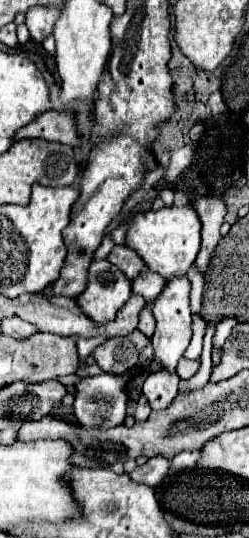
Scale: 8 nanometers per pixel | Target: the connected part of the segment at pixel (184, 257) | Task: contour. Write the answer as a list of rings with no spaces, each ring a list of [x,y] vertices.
[[[163,207],[159,211],[145,211],[145,215],[137,217],[135,223],[129,227],[125,245],[135,249],[149,269],[155,269],[155,273],[161,273],[167,279],[171,279],[175,275],[187,275],[193,261],[195,261],[195,257],[197,257],[197,253],[199,253],[199,247],[201,247],[201,221],[199,221],[199,215],[193,207]]]

